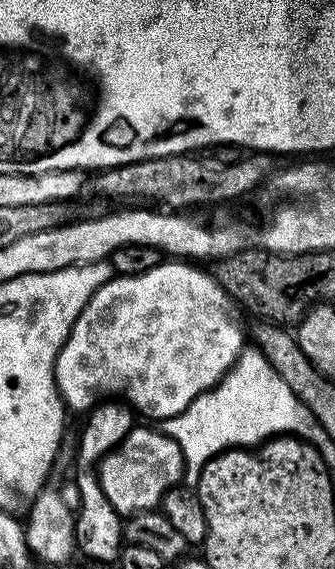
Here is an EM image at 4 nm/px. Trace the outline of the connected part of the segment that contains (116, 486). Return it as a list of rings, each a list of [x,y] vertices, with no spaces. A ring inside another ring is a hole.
[[[136,425],[106,459],[98,465],[99,483],[113,507],[124,517],[155,510],[167,489],[177,486],[186,471],[181,442],[142,425]],[[110,462],[118,462],[119,465],[109,465]]]

